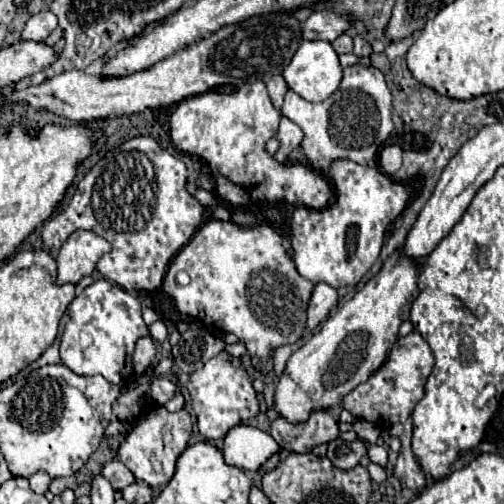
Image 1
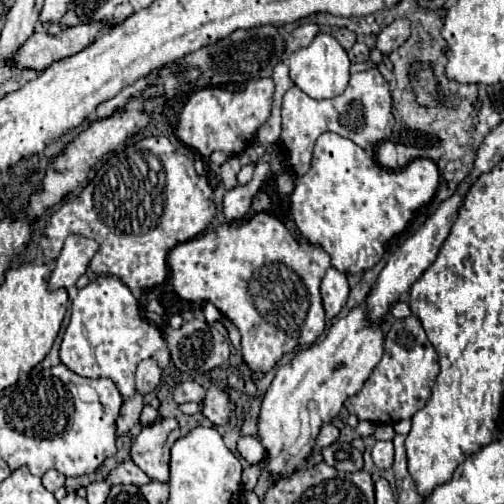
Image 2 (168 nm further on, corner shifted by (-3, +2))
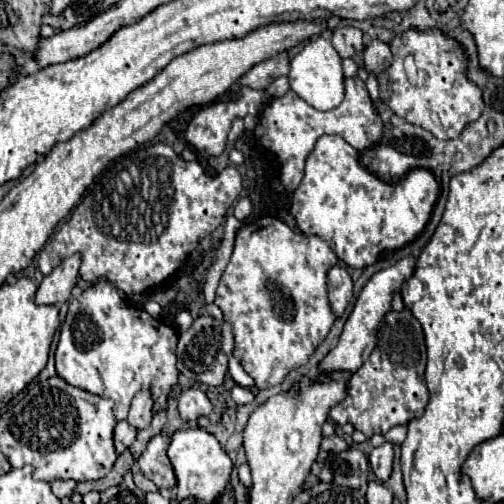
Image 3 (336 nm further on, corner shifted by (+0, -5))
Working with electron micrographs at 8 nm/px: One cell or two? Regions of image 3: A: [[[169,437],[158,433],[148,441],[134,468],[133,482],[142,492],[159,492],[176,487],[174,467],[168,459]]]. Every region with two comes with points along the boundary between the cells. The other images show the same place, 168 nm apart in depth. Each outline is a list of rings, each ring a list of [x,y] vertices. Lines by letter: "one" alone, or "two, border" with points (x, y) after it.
A: two, border (136, 468), (147, 477), (159, 489)

